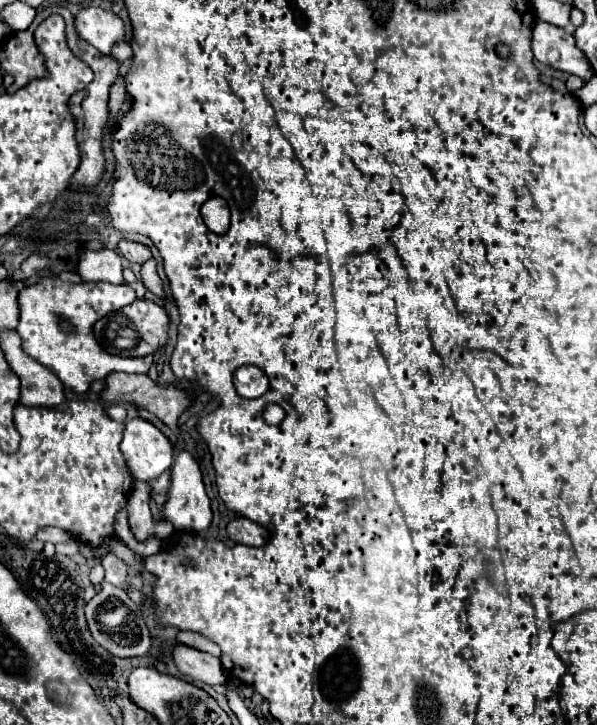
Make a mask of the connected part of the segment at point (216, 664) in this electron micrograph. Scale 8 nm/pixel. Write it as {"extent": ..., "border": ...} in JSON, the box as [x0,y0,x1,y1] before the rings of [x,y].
{"extent":[174,645,228,687],"border":[[[176,645],[174,661],[176,661],[178,671],[194,681],[202,681],[202,683],[208,683],[212,687],[214,685],[224,687],[228,683],[228,677],[224,673],[224,667],[222,667],[218,657],[196,651],[188,645]]]}

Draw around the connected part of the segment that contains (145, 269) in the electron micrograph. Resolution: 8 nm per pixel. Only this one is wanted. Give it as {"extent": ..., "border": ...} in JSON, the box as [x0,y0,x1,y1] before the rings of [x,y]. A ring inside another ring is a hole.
{"extent":[140,259,164,299],"border":[[[154,259],[146,261],[146,263],[142,265],[142,271],[140,271],[140,273],[142,273],[144,287],[146,287],[148,291],[152,291],[156,297],[164,299],[164,285],[162,285],[158,273],[156,273],[156,261],[154,261]]]}

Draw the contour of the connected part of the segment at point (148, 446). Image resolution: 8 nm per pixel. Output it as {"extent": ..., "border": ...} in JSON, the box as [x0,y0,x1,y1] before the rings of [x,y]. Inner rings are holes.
{"extent":[120,417,172,481],"border":[[[136,417],[126,423],[120,445],[134,479],[152,481],[172,467],[172,445],[160,429]]]}

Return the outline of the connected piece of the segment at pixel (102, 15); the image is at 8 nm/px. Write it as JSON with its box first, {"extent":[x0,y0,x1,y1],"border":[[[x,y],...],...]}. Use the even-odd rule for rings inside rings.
{"extent":[74,7,124,55],"border":[[[86,7],[74,15],[74,25],[78,37],[88,41],[104,55],[110,55],[112,47],[124,41],[124,23],[112,11]]]}

